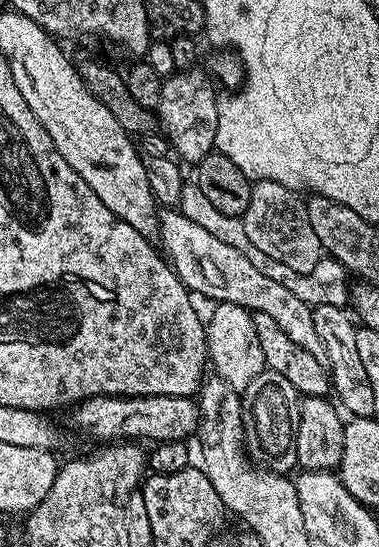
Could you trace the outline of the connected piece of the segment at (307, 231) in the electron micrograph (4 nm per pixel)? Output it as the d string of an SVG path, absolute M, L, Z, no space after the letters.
M256 181L250 186L248 211L241 216L244 231L248 231L248 239L264 255L284 263L284 267L292 267L297 273L307 273L316 267L316 263L324 255L320 239L316 239L316 231L312 231L312 223L306 214L306 201L295 190L284 187L275 181Z

